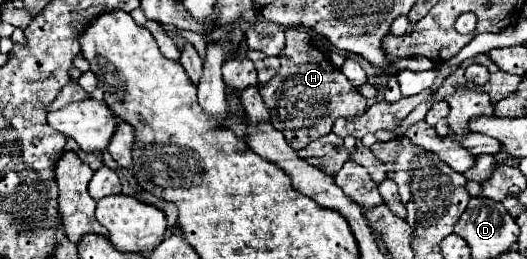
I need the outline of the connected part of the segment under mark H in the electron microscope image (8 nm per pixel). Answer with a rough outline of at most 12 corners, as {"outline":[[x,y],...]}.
{"outline":[[286,29],[260,95],[292,149],[368,101],[306,31]]}

